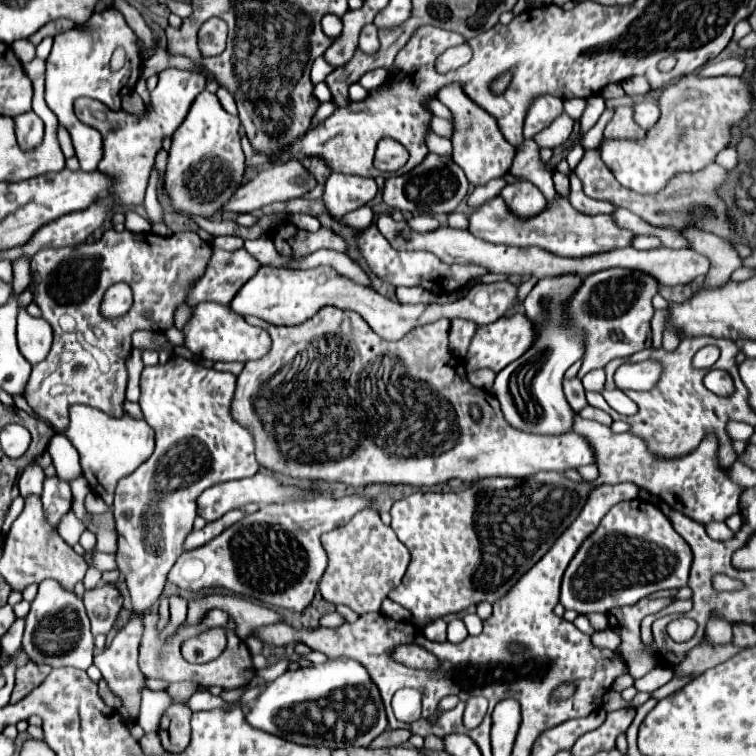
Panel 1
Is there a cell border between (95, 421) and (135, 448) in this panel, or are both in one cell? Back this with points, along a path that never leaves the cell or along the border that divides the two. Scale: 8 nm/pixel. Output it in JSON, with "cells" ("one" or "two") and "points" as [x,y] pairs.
{"cells":"one","points":[[114,441]]}

